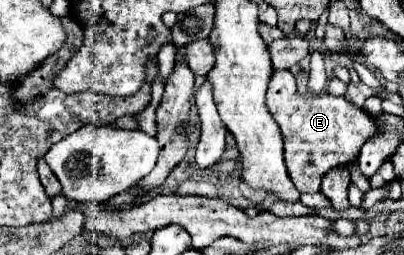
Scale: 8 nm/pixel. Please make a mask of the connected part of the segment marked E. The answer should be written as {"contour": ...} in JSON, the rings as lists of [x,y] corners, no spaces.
{"contour":[[[276,71],[272,75],[266,103],[272,117],[280,125],[288,175],[300,193],[318,193],[324,173],[334,167],[348,165],[360,153],[364,141],[376,133],[374,117],[370,117],[362,107],[356,107],[344,97],[300,97],[296,93],[296,81],[290,71]]]}

